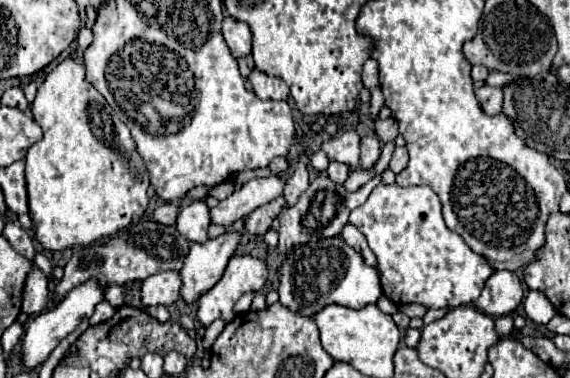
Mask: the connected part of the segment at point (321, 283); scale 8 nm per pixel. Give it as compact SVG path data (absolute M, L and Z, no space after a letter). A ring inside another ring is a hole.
M329 237L311 241L309 245L299 245L285 257L279 275L279 303L293 313L313 317L327 305L343 305L349 309L361 309L369 303L377 303L381 297L379 273L363 263L363 257L349 247L341 237Z

